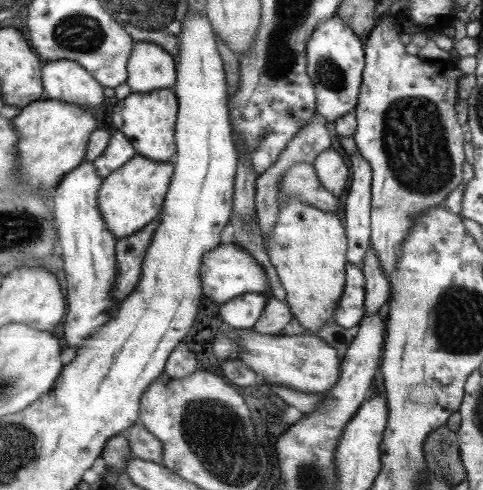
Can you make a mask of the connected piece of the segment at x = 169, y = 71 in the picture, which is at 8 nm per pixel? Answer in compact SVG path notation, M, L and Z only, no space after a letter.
M135 42L128 60L128 86L132 92L154 92L176 87L175 57L154 42Z

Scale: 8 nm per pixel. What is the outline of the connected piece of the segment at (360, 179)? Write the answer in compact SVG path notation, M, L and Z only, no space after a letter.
M360 152L347 157L351 169L350 184L342 199L341 217L347 228L347 258L352 264L362 267L364 257L371 246L371 185L373 182L372 168Z

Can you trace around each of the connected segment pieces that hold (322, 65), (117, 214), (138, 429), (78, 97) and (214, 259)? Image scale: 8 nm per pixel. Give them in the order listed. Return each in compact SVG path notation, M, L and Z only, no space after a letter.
M337 12L326 22L320 22L311 40L308 40L307 73L315 83L316 111L330 126L359 104L365 48L366 44L356 36L354 29L342 20Z
M136 154L103 180L99 189L99 212L117 240L136 234L160 216L174 172L172 162L156 162Z
M140 419L130 428L130 435L126 439L130 443L133 456L162 465L162 442L146 429Z
M57 60L43 67L44 89L48 93L46 98L100 112L104 88L99 81L75 60Z
M233 243L220 244L203 258L202 276L204 278L204 296L212 302L223 305L228 300L246 293L266 294L270 281L264 266L251 254Z

